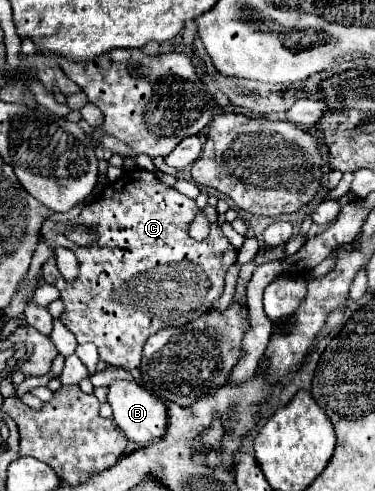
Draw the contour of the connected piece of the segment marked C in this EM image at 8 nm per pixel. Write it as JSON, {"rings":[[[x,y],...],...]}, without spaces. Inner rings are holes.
{"rings":[[[144,169],[124,171],[114,183],[108,183],[100,197],[86,205],[78,215],[76,223],[94,223],[98,227],[98,243],[94,247],[74,247],[80,261],[80,277],[74,283],[64,283],[54,257],[42,267],[42,277],[46,283],[58,287],[64,311],[60,321],[74,333],[78,343],[94,343],[102,361],[126,371],[134,371],[142,361],[142,347],[150,335],[162,327],[182,327],[192,319],[204,315],[212,309],[214,301],[220,299],[224,291],[224,275],[228,267],[236,261],[238,249],[222,235],[216,223],[216,207],[206,207],[210,219],[210,237],[206,241],[194,241],[188,235],[188,227],[200,209],[194,199],[184,197],[172,187],[160,183],[160,179]]]}

